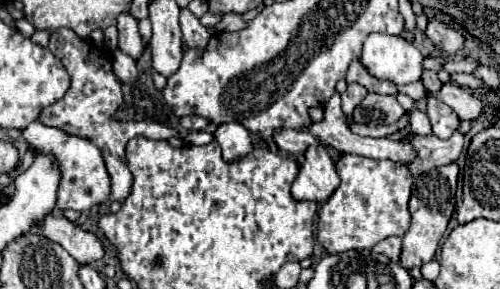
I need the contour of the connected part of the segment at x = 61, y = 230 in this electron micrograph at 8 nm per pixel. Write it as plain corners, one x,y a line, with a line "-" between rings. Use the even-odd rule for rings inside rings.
47,216
39,226
43,228
41,230
43,236
61,244
79,264
91,264
105,256
101,240
93,232
81,230
77,224
69,222
67,218

